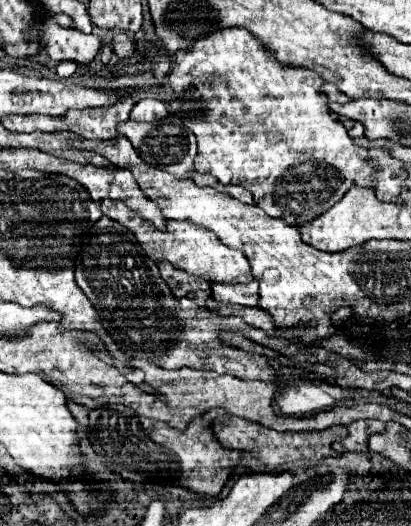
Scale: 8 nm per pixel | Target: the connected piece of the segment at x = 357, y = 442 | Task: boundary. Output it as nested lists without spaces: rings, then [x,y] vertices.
[[[354,421],[348,425],[348,437],[342,441],[344,451],[368,453],[368,439],[374,433],[384,433],[386,423],[382,421]]]

